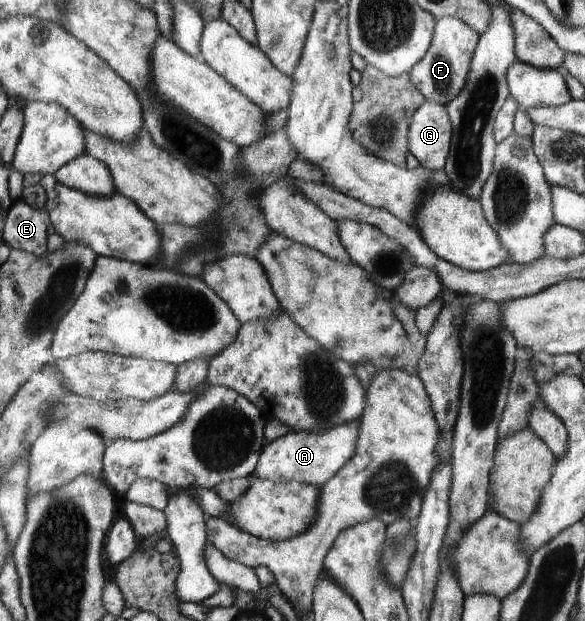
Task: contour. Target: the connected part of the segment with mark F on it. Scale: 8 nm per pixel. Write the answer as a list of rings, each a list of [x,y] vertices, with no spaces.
[[[455,17],[436,19],[431,46],[425,56],[408,72],[413,86],[426,101],[446,106],[460,95],[465,86],[472,58],[480,36]]]

